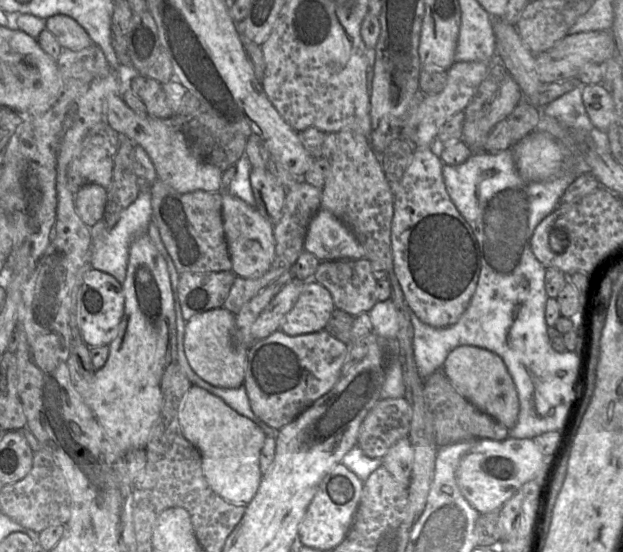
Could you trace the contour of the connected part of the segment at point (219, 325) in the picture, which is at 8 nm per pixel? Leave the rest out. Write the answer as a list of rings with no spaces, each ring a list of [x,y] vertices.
[[[225,308],[199,314],[186,322],[184,351],[187,361],[200,378],[213,386],[237,388],[244,383],[248,350],[235,346],[234,329],[235,314]]]

